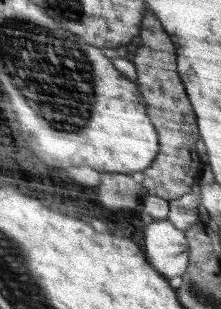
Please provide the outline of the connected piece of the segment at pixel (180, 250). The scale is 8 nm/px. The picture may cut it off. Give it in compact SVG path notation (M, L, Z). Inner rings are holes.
M154 220L144 232L146 257L165 277L182 276L189 266L189 240L173 222Z

